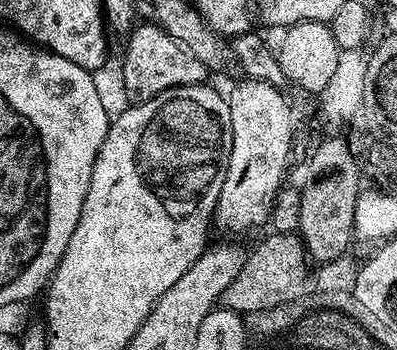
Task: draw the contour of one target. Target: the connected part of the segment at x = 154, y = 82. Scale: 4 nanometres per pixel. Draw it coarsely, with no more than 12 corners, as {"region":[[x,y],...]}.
{"region":[[155,22],[136,23],[123,92],[144,104],[208,79],[208,67]]}

